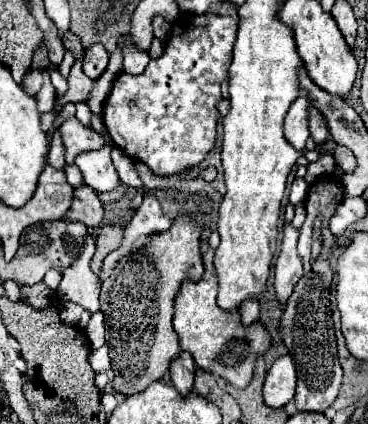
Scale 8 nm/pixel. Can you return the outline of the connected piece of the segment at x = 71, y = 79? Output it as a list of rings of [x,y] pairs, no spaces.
[[[78,58],[70,70],[68,76],[68,92],[62,98],[62,104],[66,102],[88,102],[88,96],[94,88],[94,80],[84,76],[82,72],[82,58]]]

